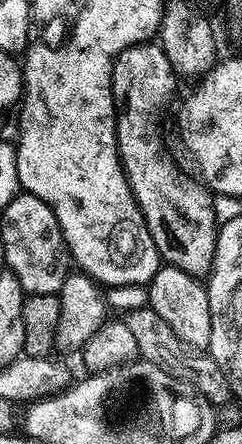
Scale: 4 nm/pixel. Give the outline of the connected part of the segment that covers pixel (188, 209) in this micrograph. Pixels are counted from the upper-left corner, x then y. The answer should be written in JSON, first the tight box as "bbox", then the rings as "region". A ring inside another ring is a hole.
{"bbox":[113,43,219,279],"region":[[[146,43],[127,47],[113,60],[113,103],[117,106],[117,154],[121,156],[121,168],[133,192],[133,198],[141,208],[148,240],[153,240],[160,259],[166,265],[179,267],[187,275],[198,279],[208,278],[213,265],[213,245],[217,242],[219,221],[213,218],[213,201],[210,190],[196,176],[181,173],[177,161],[165,150],[165,137],[161,134],[161,112],[173,93],[175,74],[167,63],[160,44]]]}

